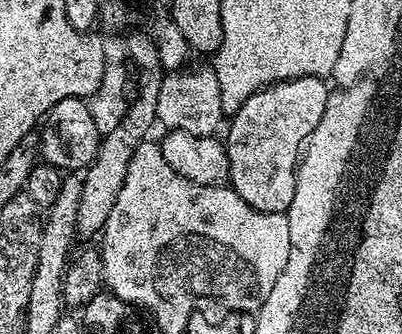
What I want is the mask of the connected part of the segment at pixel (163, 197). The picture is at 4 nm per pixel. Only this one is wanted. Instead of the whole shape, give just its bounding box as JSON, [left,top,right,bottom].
[101,141,291,313]

